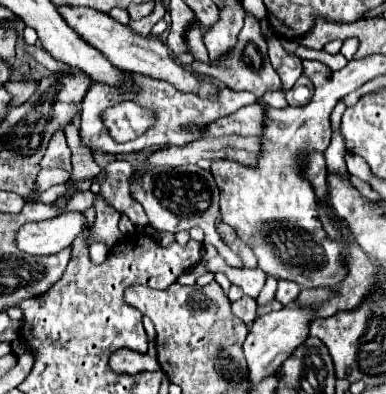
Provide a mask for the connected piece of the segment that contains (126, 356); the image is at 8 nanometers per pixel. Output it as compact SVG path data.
M120 350L116 356L112 356L110 366L114 372L128 372L128 374L136 374L144 370L160 370L156 358L132 350Z

